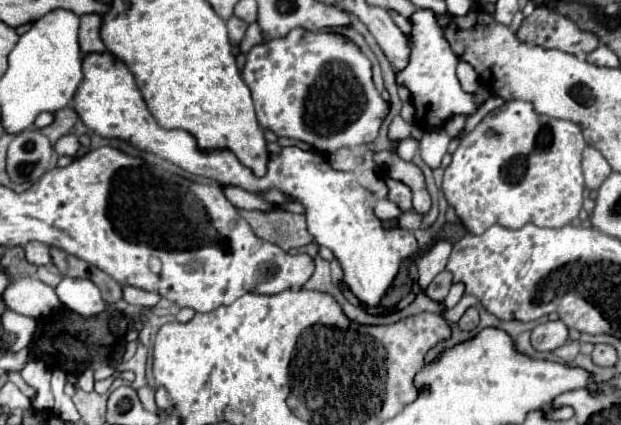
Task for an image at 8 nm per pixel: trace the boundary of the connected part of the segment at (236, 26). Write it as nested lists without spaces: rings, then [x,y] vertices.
[[[232,16],[232,18],[226,22],[226,26],[228,26],[230,42],[232,42],[234,46],[238,46],[238,44],[240,44],[240,40],[242,40],[242,36],[244,36],[244,32],[246,32],[246,28],[248,28],[248,24],[246,24],[244,20],[240,20],[240,18]]]

